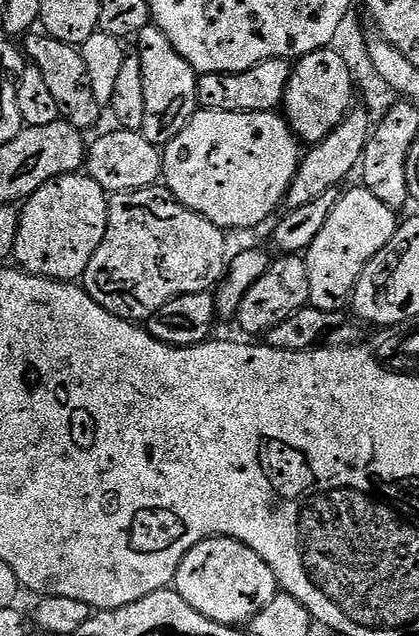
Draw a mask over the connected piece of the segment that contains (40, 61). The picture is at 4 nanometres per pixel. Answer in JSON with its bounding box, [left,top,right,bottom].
[24,31,100,131]

